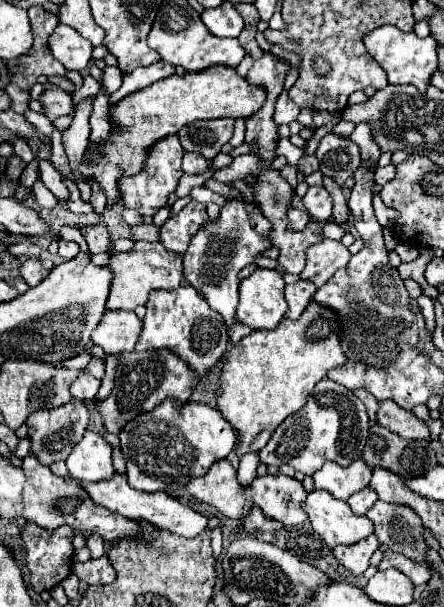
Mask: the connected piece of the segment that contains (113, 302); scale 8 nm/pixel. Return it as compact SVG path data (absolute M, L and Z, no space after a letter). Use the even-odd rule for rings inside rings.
M136 240L130 252L110 256L110 264L106 266L114 274L110 284L110 298L106 300L106 310L134 310L136 306L144 306L148 300L148 292L156 288L178 288L182 284L182 256L166 250L160 242L144 242ZM154 258L158 264L154 266Z

